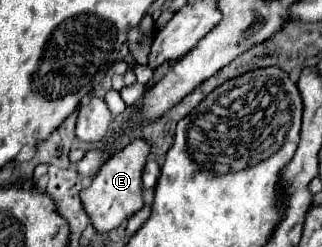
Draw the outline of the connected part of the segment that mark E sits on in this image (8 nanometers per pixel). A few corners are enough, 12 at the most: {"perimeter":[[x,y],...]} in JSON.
{"perimeter":[[130,141],[82,191],[98,231],[144,207],[150,143]]}

